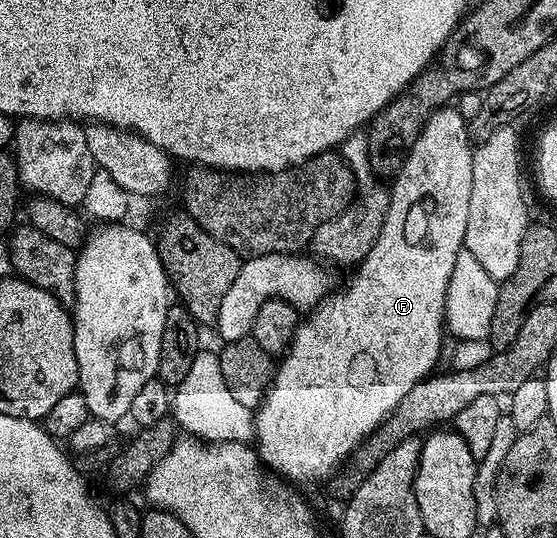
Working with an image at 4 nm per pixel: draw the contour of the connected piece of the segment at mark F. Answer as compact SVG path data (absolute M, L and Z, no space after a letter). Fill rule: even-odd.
M441 106L424 124L423 130L418 134L406 162L400 167L400 171L394 177L394 183L390 188L390 206L386 214L386 222L382 222L382 230L366 258L361 260L355 269L356 276L352 276L345 286L344 292L333 291L324 297L315 308L307 313L308 316L296 325L296 332L292 335L292 342L288 345L288 351L279 357L274 368L272 387L264 396L264 403L254 412L254 440L258 445L258 455L269 469L273 468L280 476L293 480L296 484L312 484L315 480L327 481L343 465L344 461L364 443L364 440L378 427L414 390L414 386L420 383L433 371L432 368L440 360L440 347L444 344L446 336L446 313L444 303L448 297L448 283L450 274L454 274L454 262L458 254L464 248L464 235L466 234L466 222L470 214L470 190L474 182L474 170L472 169L473 141L470 139L470 128L459 107Z

